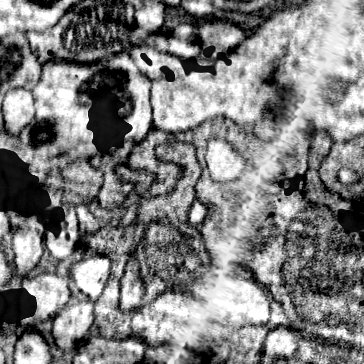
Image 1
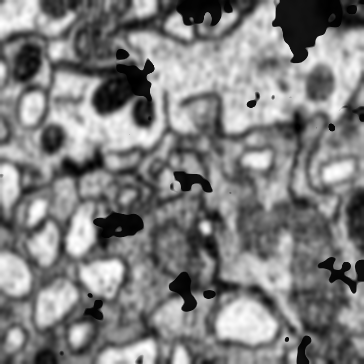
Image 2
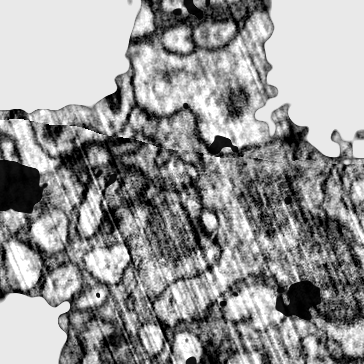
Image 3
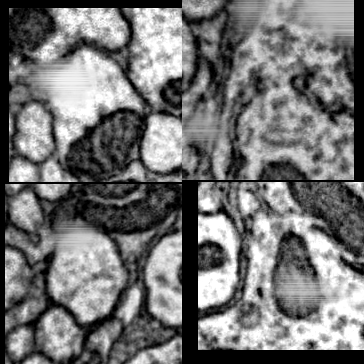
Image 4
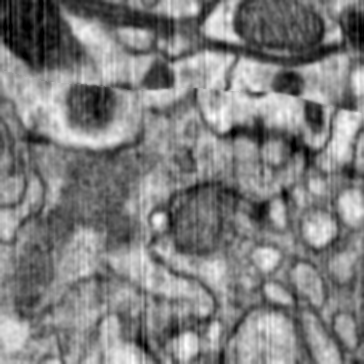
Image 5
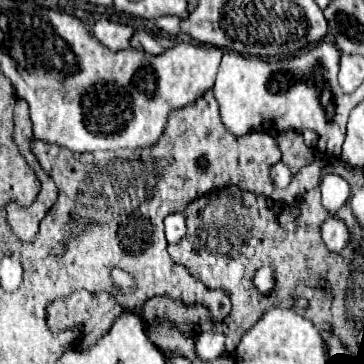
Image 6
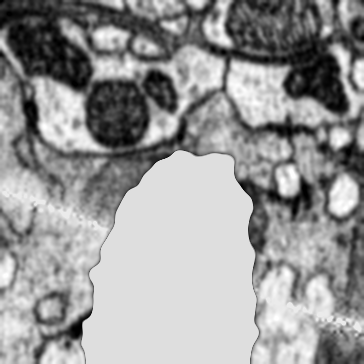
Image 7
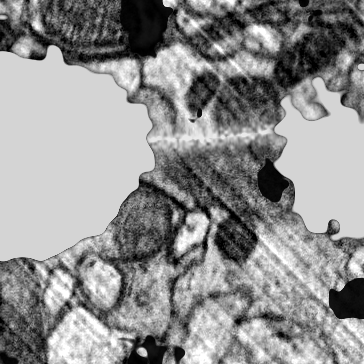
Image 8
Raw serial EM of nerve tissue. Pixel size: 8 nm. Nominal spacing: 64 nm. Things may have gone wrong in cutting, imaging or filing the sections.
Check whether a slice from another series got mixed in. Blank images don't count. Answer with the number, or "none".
4

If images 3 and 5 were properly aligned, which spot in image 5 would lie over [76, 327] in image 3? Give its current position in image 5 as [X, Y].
[291, 323]

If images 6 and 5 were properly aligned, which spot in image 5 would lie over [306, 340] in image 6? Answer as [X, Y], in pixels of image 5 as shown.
[291, 337]

